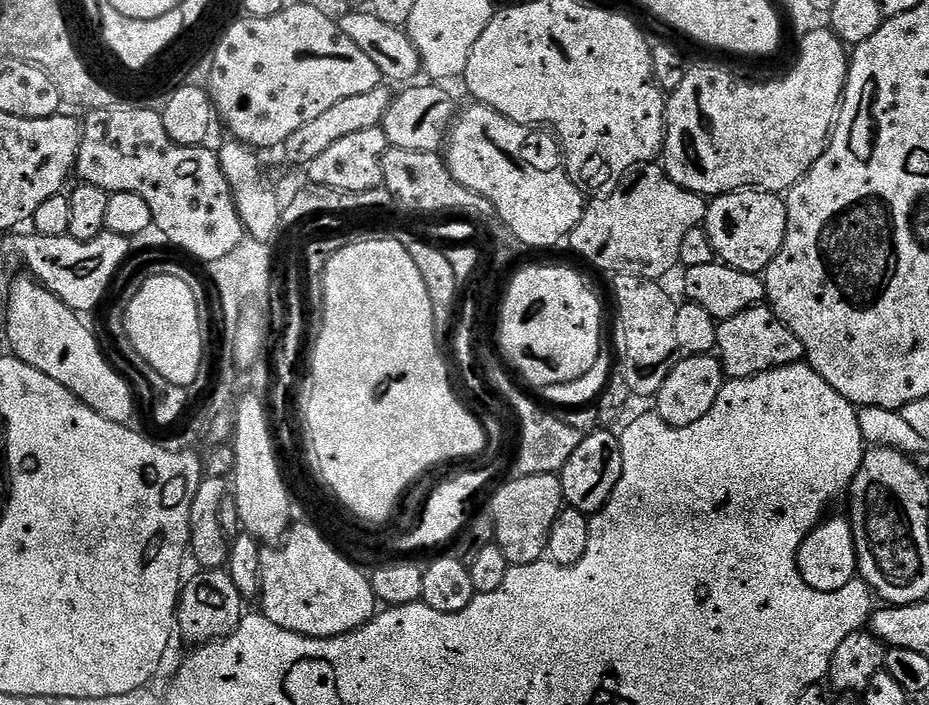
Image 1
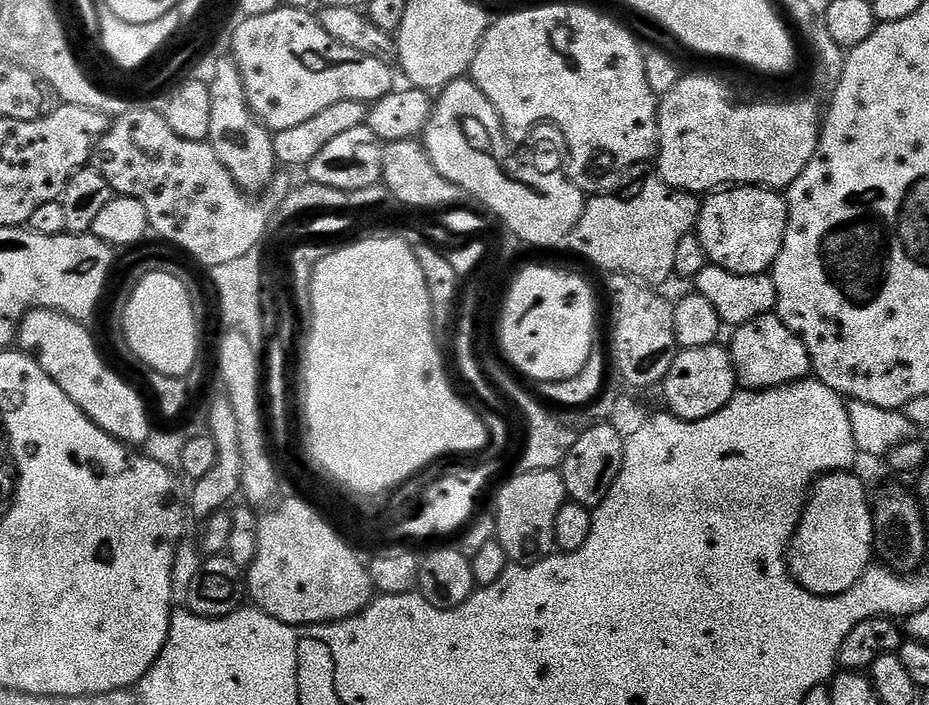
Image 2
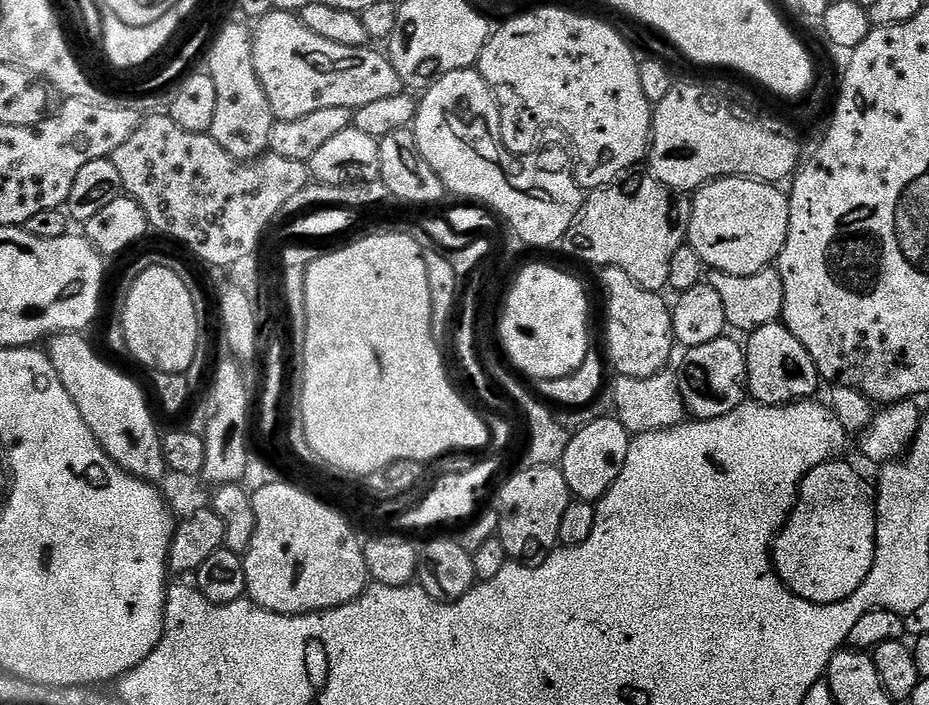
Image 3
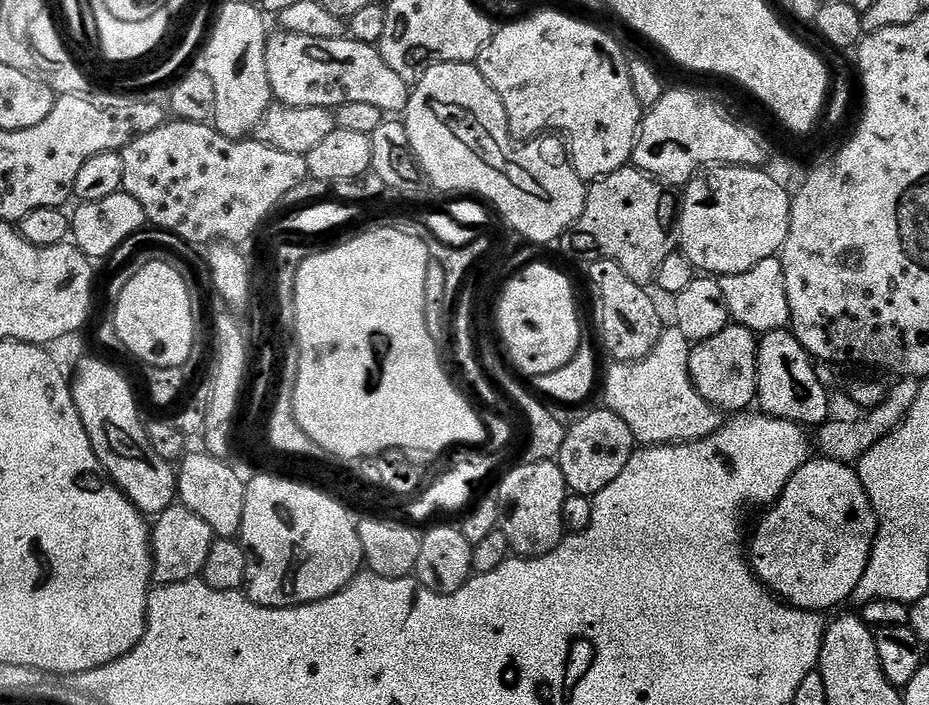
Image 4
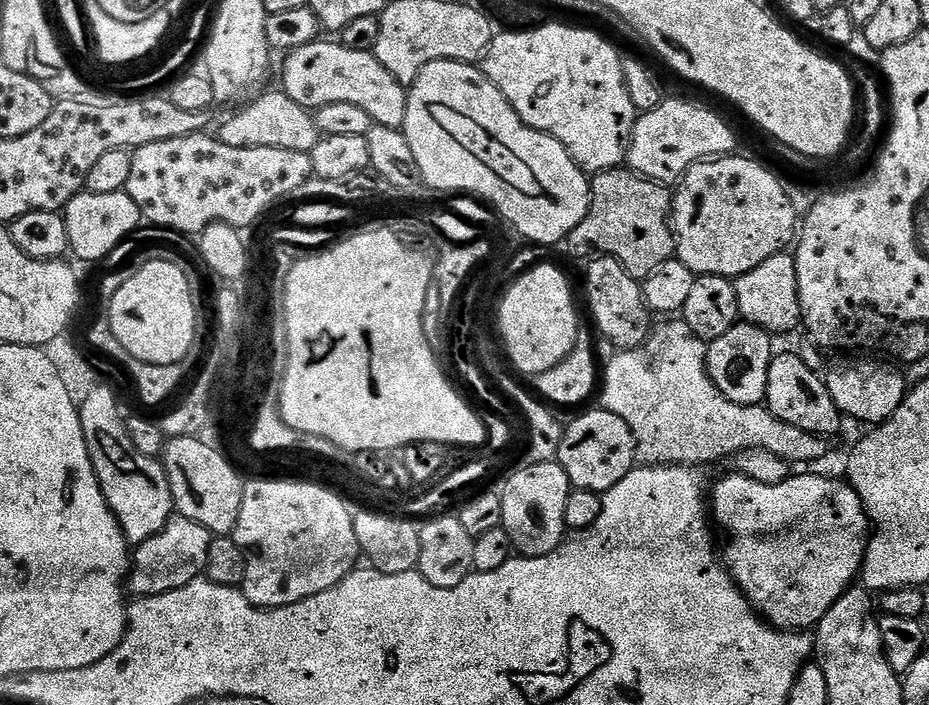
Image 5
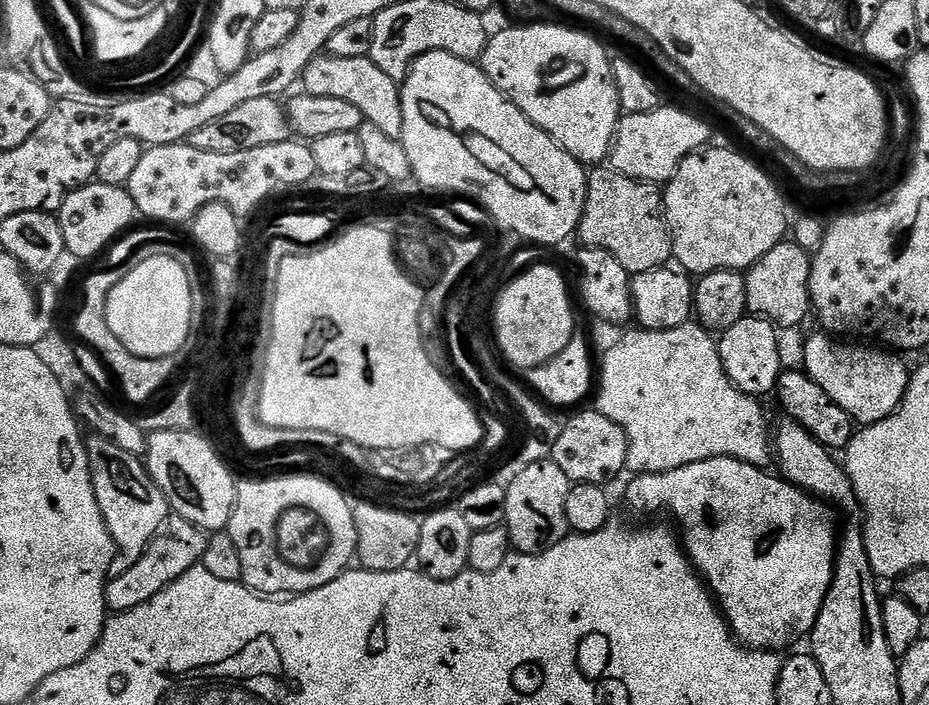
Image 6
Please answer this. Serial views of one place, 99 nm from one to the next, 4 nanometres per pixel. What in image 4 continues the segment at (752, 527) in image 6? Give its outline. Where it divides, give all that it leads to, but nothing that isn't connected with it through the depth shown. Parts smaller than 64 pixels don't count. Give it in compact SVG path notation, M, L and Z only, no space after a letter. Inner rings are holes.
M809 458L798 470L798 474L794 474L794 478L790 478L790 482L786 482L786 490L782 490L776 503L771 505L761 516L764 517L757 522L752 536L750 532L750 543L746 548L746 556L752 565L752 571L756 573L756 576L773 596L783 600L785 604L791 604L794 608L821 614L827 613L827 608L836 608L839 604L844 604L847 600L851 601L855 597L856 587L862 582L862 574L866 574L866 566L870 562L870 554L876 541L878 517L866 490L862 486L860 473L853 465L825 458Z

